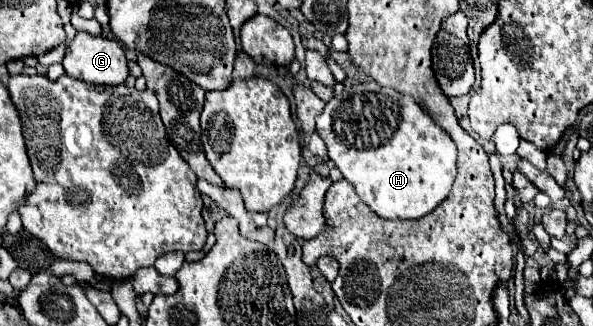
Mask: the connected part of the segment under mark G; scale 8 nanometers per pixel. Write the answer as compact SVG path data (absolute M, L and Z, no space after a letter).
M77 32L73 42L67 46L63 68L65 68L67 76L73 76L73 78L89 82L89 84L117 86L117 84L123 84L129 76L127 58L125 58L125 50L121 46L121 42L109 40L103 36L91 36L87 32Z

